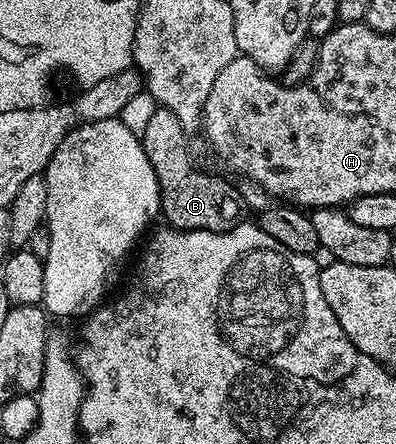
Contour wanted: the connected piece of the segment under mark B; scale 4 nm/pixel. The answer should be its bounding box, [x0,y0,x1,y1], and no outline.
[140,106,246,231]

